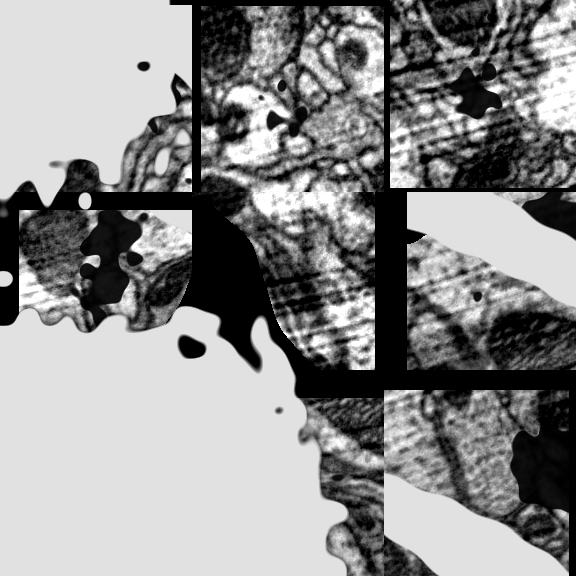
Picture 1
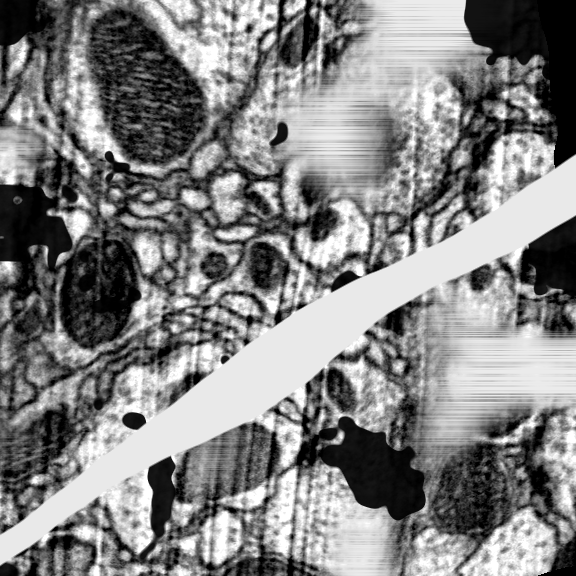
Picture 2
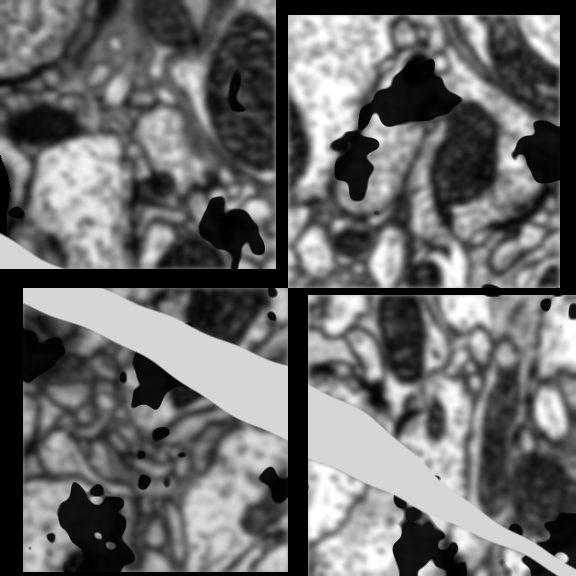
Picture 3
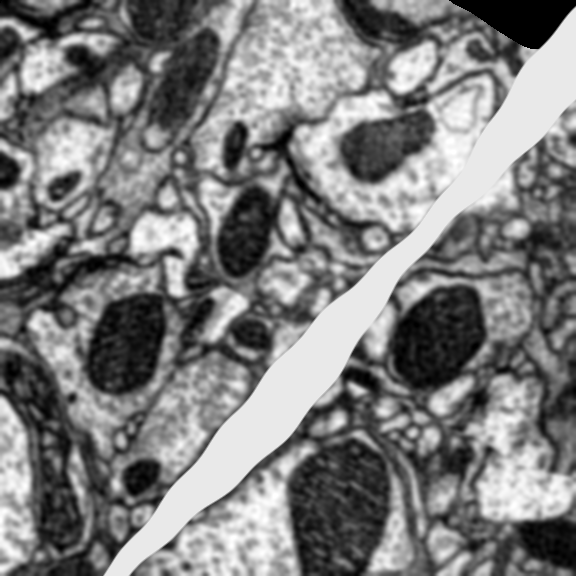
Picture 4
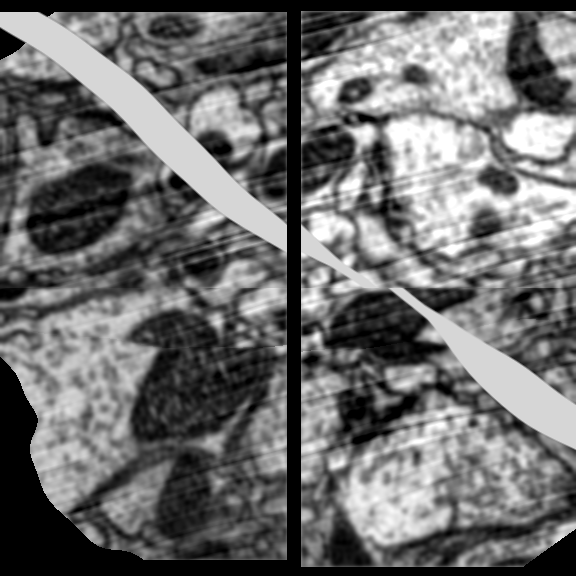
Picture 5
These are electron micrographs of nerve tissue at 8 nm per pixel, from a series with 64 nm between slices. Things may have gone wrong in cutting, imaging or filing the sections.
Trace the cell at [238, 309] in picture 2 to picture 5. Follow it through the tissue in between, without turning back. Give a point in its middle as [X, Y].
[351, 185]

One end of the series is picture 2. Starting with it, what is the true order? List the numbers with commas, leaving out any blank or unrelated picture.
2, 1, 4, 3, 5

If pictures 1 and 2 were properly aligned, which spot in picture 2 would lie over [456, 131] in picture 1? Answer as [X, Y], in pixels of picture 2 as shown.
[8, 405]

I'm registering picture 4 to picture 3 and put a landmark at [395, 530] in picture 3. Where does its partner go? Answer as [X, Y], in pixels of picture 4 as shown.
[284, 72]

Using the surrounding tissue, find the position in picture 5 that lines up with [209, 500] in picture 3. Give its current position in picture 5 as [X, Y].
[513, 233]

